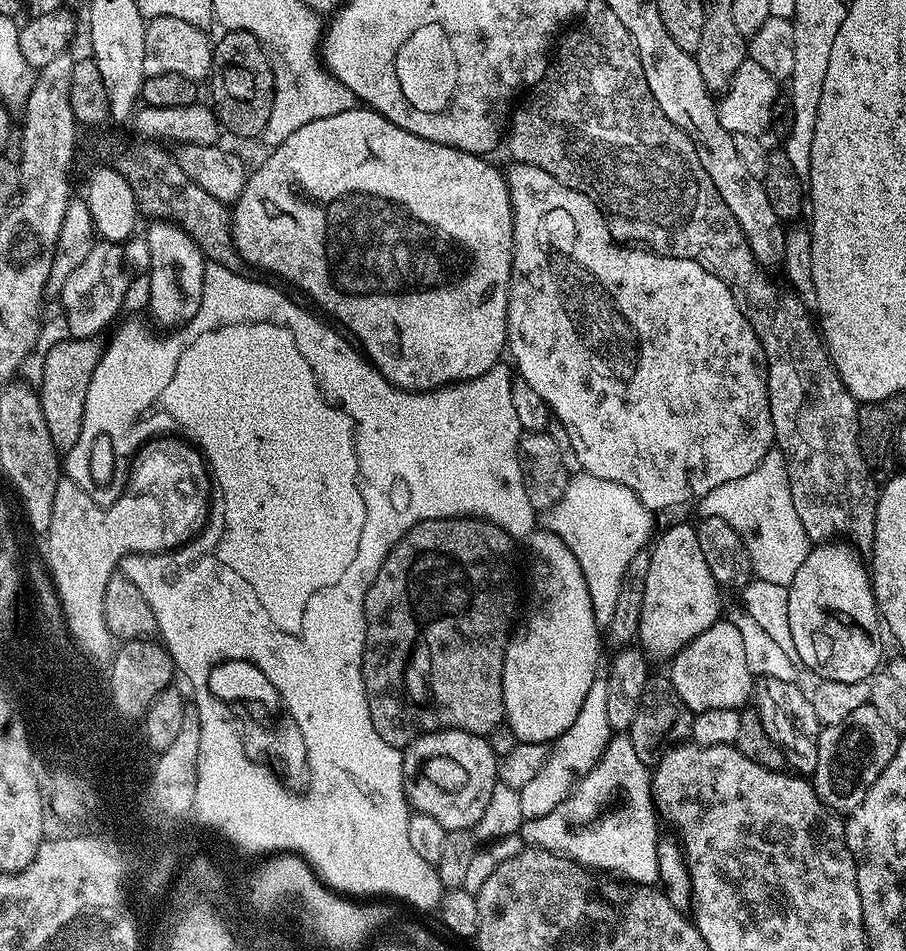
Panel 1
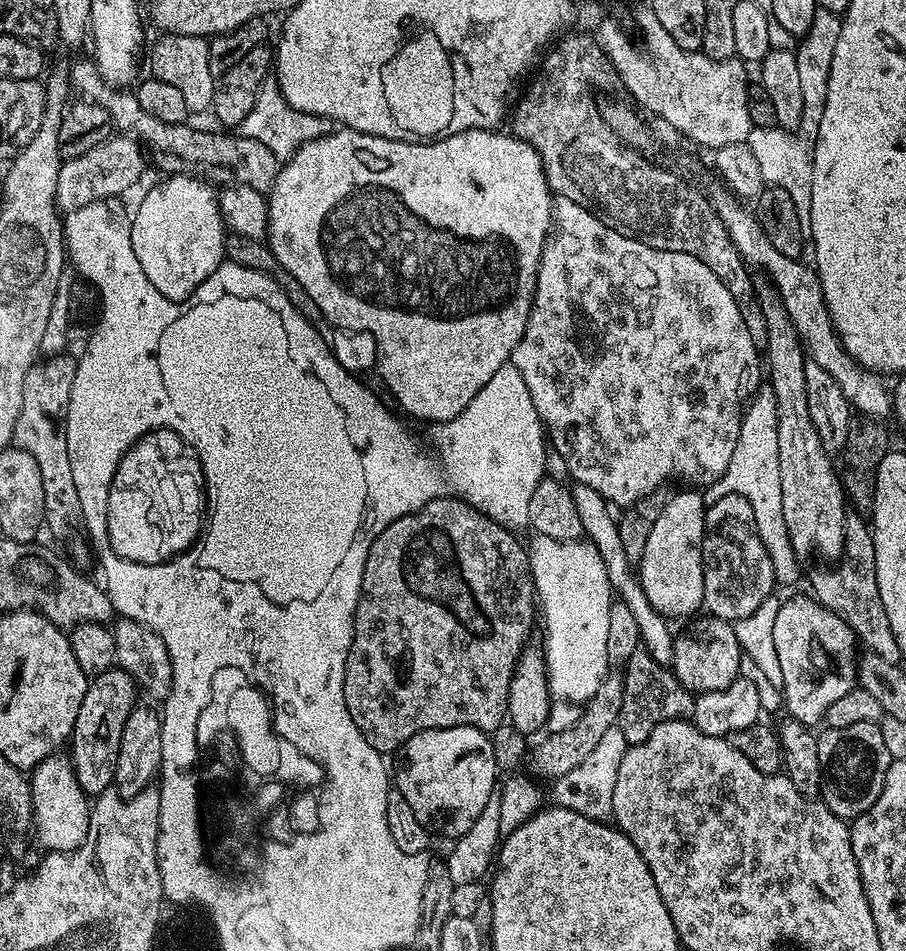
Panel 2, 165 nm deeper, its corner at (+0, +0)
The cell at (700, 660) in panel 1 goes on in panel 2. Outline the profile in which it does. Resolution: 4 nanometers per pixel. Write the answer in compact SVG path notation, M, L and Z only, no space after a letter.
M701 615L691 621L692 629L673 639L674 658L670 671L686 691L699 694L710 690L722 690L740 676L740 643L736 625L731 620L717 616Z

